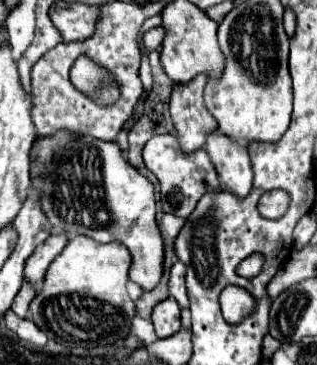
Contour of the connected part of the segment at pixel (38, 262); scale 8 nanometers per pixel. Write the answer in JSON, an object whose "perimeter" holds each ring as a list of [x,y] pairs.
{"perimeter":[[[59,233],[59,235],[49,235],[45,243],[41,243],[33,255],[27,259],[25,263],[25,279],[31,281],[33,285],[39,285],[43,283],[43,277],[45,277],[45,271],[47,267],[51,265],[51,261],[63,251],[63,247],[67,245],[67,235],[65,233]]]}

